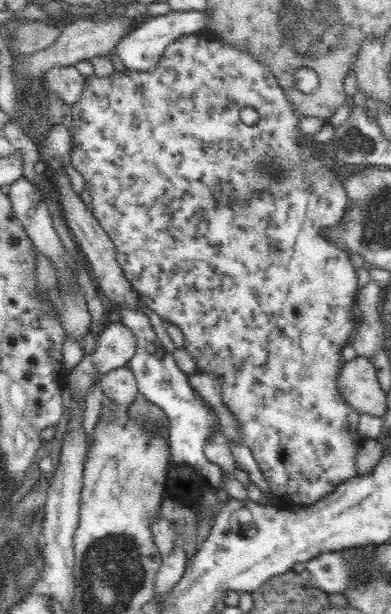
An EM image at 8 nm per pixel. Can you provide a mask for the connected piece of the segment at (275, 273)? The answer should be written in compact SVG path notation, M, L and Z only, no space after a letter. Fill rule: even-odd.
M204 30L202 32L194 33L191 35L182 35L176 38L174 42L170 42L164 50L164 54L160 56L157 66L145 72L128 71L114 72L110 76L104 76L100 78L95 74L86 78L84 82L84 90L78 98L76 104L71 105L71 134L73 135L72 147L69 152L70 162L73 167L82 174L85 178L85 188L90 191L90 197L92 197L94 216L98 219L100 226L107 232L107 235L113 240L117 250L118 263L122 265L126 279L130 282L130 285L134 288L134 291L138 292L142 302L160 316L164 321L169 321L178 326L184 334L186 345L185 349L188 354L194 358L196 365L198 365L199 372L206 372L213 374L216 378L221 378L221 389L224 405L230 410L230 413L234 415L238 425L240 425L240 440L242 443L252 451L253 457L257 462L264 479L268 481L270 485L270 491L274 496L278 497L283 502L283 506L292 507L307 507L309 504L314 504L317 500L323 499L335 491L335 488L343 482L350 480L357 475L355 467L356 455L358 447L362 444L363 440L360 438L358 423L360 414L352 409L352 407L346 405L346 401L340 397L340 390L337 388L337 376L343 367L343 360L341 360L341 352L344 345L348 344L351 339L351 332L356 327L357 319L353 314L353 306L357 303L356 295L358 288L358 275L356 269L352 265L349 258L350 252L345 248L342 248L339 244L335 243L335 240L331 238L331 228L335 227L345 213L345 208L348 202L346 191L344 190L343 178L339 177L333 168L325 166L325 164L317 159L315 152L311 149L310 137L301 134L298 130L298 122L301 117L296 112L296 109L292 106L292 103L287 99L283 88L279 85L278 79L270 73L270 69L264 67L262 64L258 64L260 60L256 60L255 56L242 52L242 48L234 48L234 44L228 44L223 40L218 40L215 34ZM244 106L251 106L259 114L259 120L251 126L242 124L240 120L240 110Z

